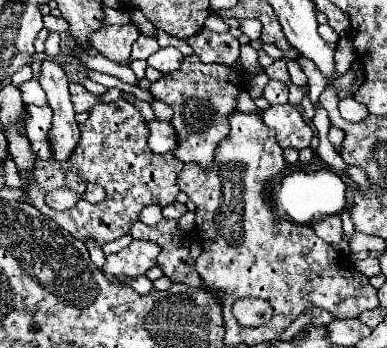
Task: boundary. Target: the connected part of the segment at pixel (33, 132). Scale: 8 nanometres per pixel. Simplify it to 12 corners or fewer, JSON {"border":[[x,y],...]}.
{"border":[[26,106],[26,134],[38,158],[50,158],[50,106]]}

